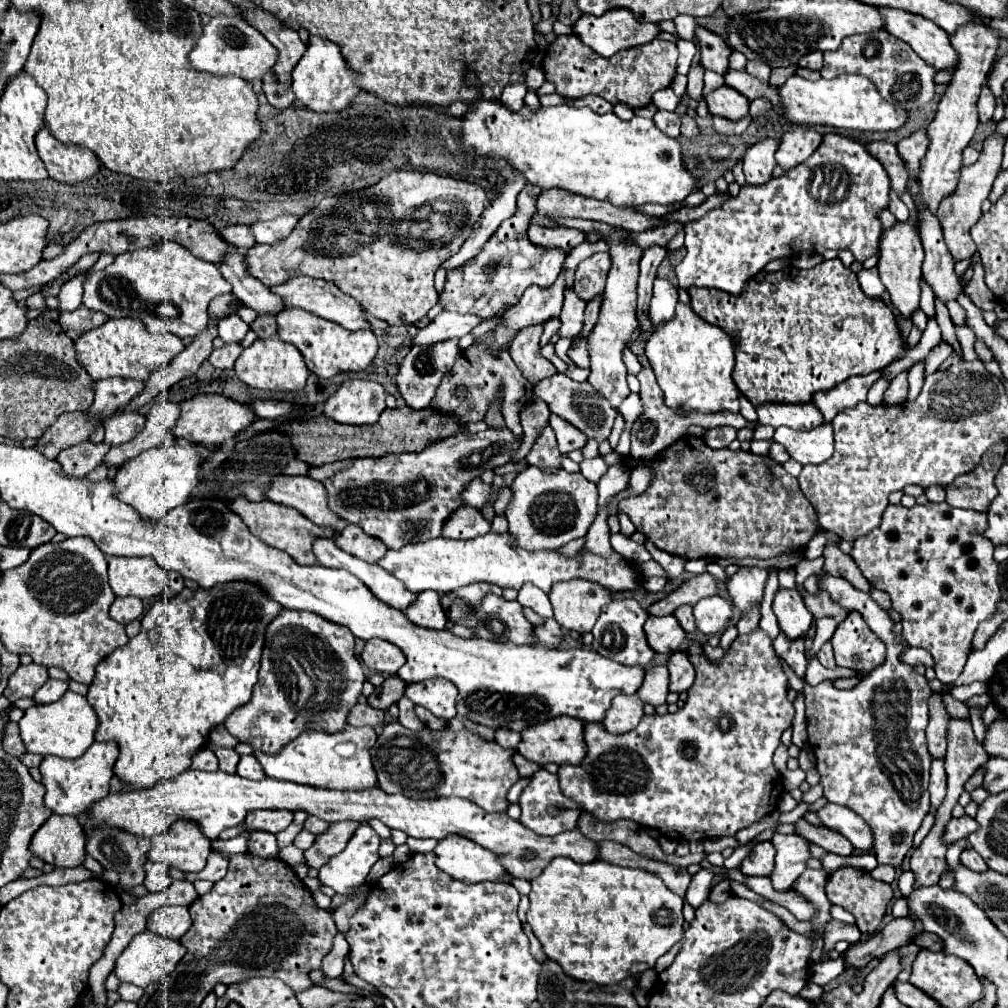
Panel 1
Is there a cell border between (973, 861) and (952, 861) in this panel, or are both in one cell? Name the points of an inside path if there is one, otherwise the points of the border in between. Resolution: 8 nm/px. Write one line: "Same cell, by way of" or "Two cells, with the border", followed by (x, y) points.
Two cells, with the border (960, 864), (961, 853), (966, 848), (968, 848), (969, 845)

